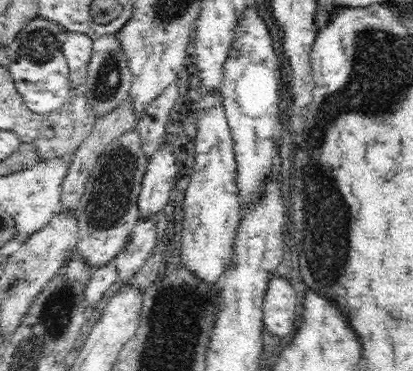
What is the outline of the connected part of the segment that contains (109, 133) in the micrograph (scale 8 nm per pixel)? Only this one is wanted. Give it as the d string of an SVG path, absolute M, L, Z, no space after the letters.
M127 97L111 112L106 112L96 117L96 122L91 134L74 150L73 156L71 156L71 164L69 164L69 168L67 168L67 174L65 174L61 186L61 202L59 202L61 203L61 212L76 211L78 209L86 187L86 182L90 178L92 168L95 166L96 160L99 158L101 152L107 148L108 144L111 144L112 140L119 138L124 132L134 130L138 126L138 120L137 117L135 117L133 103L131 102L133 102L133 99Z

